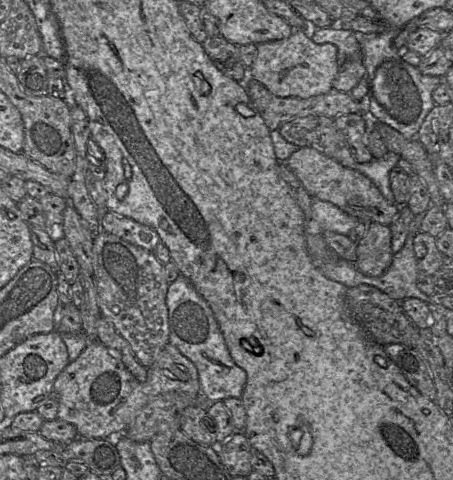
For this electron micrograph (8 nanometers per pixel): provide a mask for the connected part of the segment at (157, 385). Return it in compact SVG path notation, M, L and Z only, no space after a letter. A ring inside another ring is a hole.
M89 340L81 354L62 370L53 384L53 394L58 401L57 419L72 424L78 438L86 439L106 439L112 433L125 432L151 399L169 392L201 395L195 365L169 342L147 368L147 378L141 382L105 345L98 340Z

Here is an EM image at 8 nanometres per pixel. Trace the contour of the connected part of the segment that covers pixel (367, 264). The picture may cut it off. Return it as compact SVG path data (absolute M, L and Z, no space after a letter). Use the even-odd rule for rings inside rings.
M370 223L366 235L357 243L356 268L366 276L379 277L392 263L392 235L390 227Z

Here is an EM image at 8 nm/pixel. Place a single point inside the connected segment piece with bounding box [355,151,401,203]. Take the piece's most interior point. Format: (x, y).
(378, 171)

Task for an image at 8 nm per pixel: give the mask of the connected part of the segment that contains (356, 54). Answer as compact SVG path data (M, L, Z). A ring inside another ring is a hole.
M331 26L313 29L311 33L311 39L316 44L330 43L337 48L338 72L333 82L333 88L337 91L350 93L366 77L361 50L361 37L364 35Z

